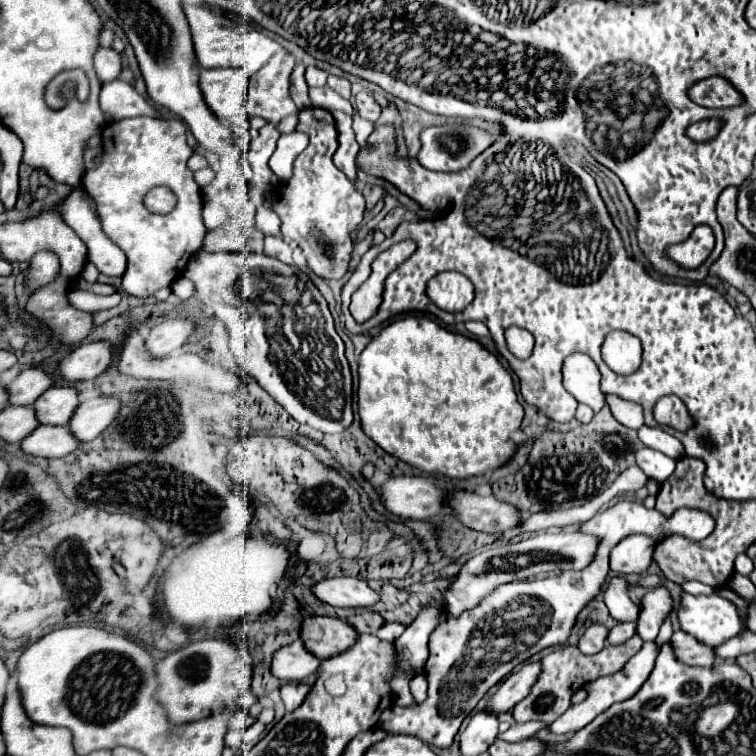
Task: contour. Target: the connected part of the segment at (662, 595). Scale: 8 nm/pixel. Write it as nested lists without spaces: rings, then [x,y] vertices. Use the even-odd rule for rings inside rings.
[[[654,588],[650,592],[646,592],[646,596],[642,598],[640,604],[640,616],[638,616],[638,624],[636,624],[636,634],[646,642],[646,640],[654,640],[658,636],[658,630],[666,618],[666,614],[670,612],[672,600],[666,588]]]

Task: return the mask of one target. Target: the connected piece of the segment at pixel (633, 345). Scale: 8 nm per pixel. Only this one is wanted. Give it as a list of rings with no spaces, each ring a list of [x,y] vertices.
[[[614,330],[606,336],[602,344],[602,360],[608,364],[610,370],[618,374],[630,374],[638,370],[640,358],[642,358],[642,346],[634,334]]]

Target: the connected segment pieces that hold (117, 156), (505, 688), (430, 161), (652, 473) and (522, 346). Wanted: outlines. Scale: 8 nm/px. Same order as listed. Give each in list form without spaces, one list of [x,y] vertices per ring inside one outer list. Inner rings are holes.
[[[148,116],[124,118],[118,122],[110,122],[102,130],[102,160],[96,168],[86,170],[82,178],[82,188],[94,200],[96,212],[100,216],[106,236],[110,236],[110,240],[116,242],[128,258],[128,266],[122,276],[122,288],[132,296],[146,298],[146,296],[152,296],[158,288],[168,286],[172,280],[176,280],[184,272],[190,256],[194,256],[194,252],[202,248],[202,240],[206,236],[206,228],[200,216],[202,196],[200,196],[198,184],[192,178],[192,172],[186,166],[190,156],[192,156],[192,148],[186,144],[186,126],[182,122],[156,120]],[[154,186],[168,186],[176,194],[178,202],[170,214],[152,214],[144,208],[142,198]],[[170,248],[176,248],[174,256],[170,254]]]
[[[522,662],[514,668],[514,672],[500,684],[496,694],[486,702],[486,708],[494,712],[494,716],[500,716],[514,708],[532,688],[534,680],[540,674],[540,662]]]
[[[444,124],[444,126],[432,126],[426,128],[420,136],[422,148],[418,152],[418,160],[428,170],[438,172],[460,172],[462,168],[468,168],[470,162],[480,156],[490,144],[494,144],[494,134],[490,134],[484,128],[466,126],[466,124]]]
[[[642,448],[642,450],[636,452],[636,464],[644,470],[646,476],[656,478],[658,482],[664,482],[674,472],[676,460],[666,456],[666,454],[662,454],[662,452]]]
[[[507,329],[505,339],[508,349],[517,358],[526,359],[532,354],[535,340],[525,329]]]

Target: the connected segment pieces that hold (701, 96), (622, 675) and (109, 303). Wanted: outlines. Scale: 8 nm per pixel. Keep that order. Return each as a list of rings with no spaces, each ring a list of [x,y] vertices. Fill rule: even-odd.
[[[710,76],[706,80],[698,80],[688,88],[690,100],[708,108],[732,108],[744,102],[744,96],[730,84],[730,80],[722,76]]]
[[[646,642],[642,646],[642,650],[632,656],[632,660],[626,662],[626,668],[622,668],[622,672],[616,672],[614,676],[604,676],[604,678],[598,678],[590,684],[584,686],[584,690],[588,692],[586,700],[578,706],[572,706],[568,708],[558,720],[554,720],[550,724],[550,730],[556,732],[556,734],[568,734],[568,732],[576,732],[580,728],[584,728],[588,722],[592,722],[598,714],[602,714],[606,708],[610,708],[612,704],[616,702],[622,702],[622,700],[628,700],[630,696],[634,696],[634,692],[638,692],[638,688],[646,682],[646,678],[650,676],[650,670],[654,668],[654,660],[656,660],[656,654],[658,654],[658,648],[654,642]]]
[[[70,290],[68,292],[68,302],[78,308],[78,310],[86,310],[86,312],[96,312],[96,310],[106,310],[106,308],[114,308],[118,306],[122,300],[120,292],[114,292],[110,296],[96,296],[90,292],[82,292],[82,290]]]

